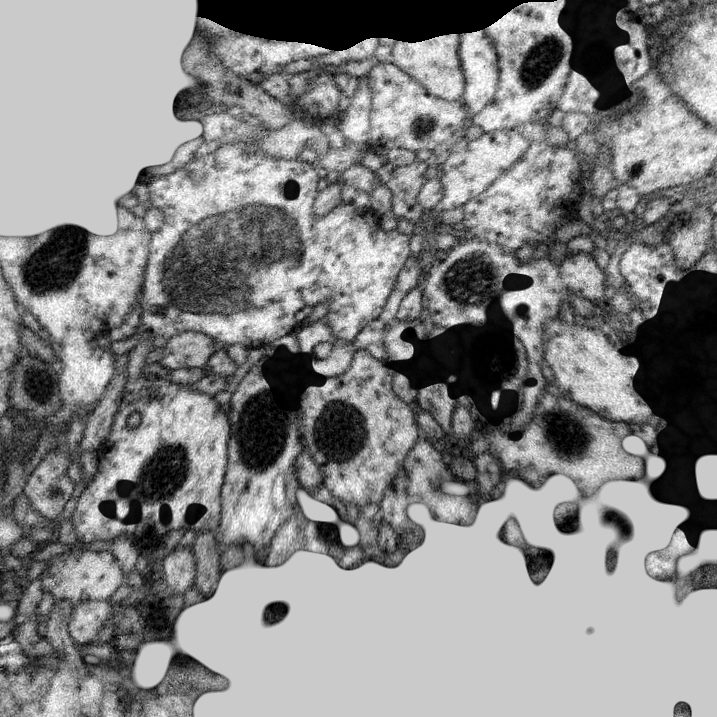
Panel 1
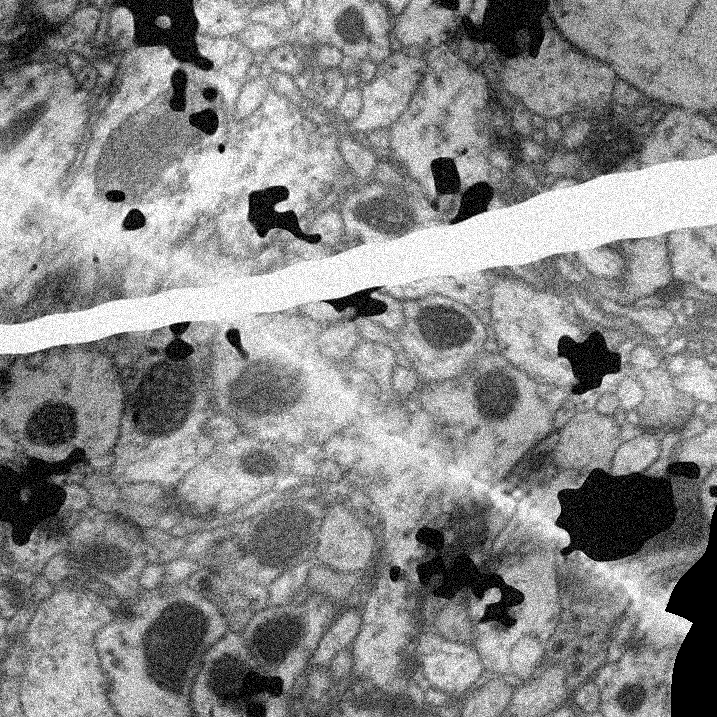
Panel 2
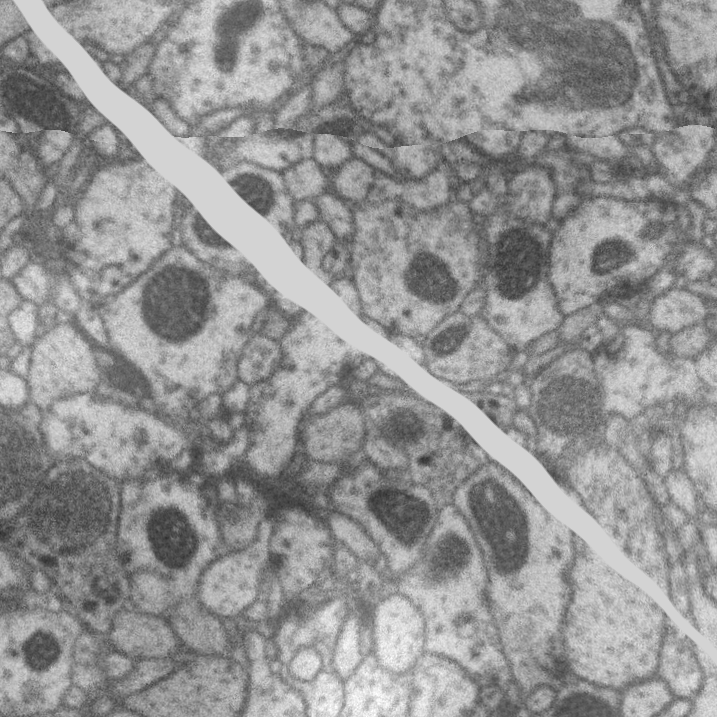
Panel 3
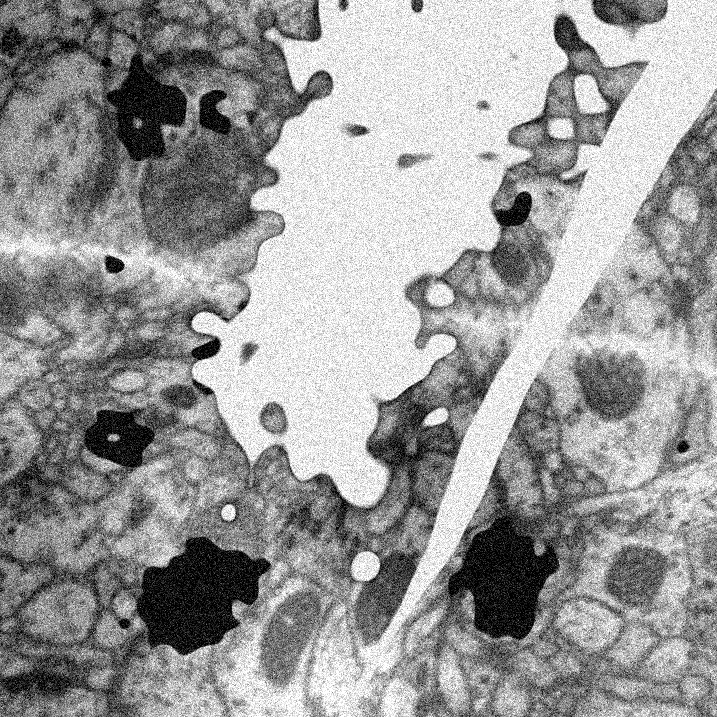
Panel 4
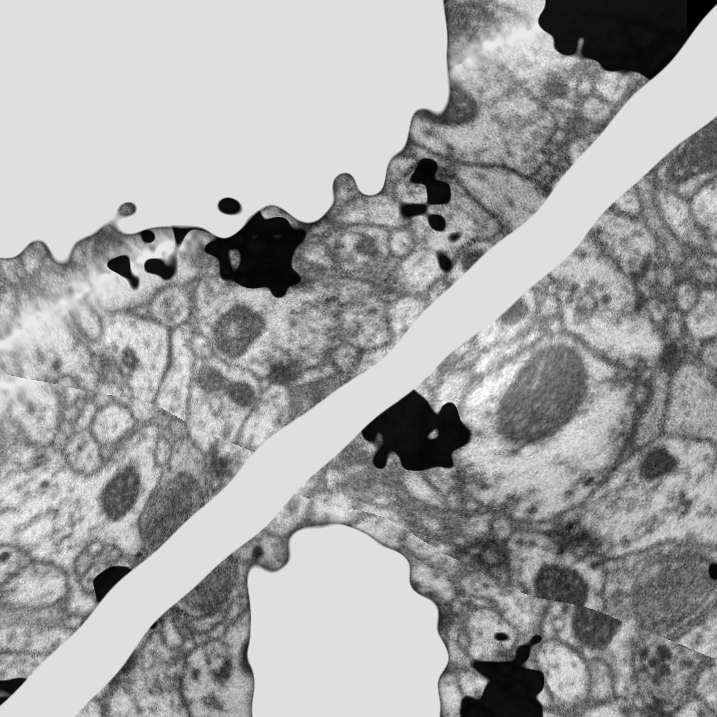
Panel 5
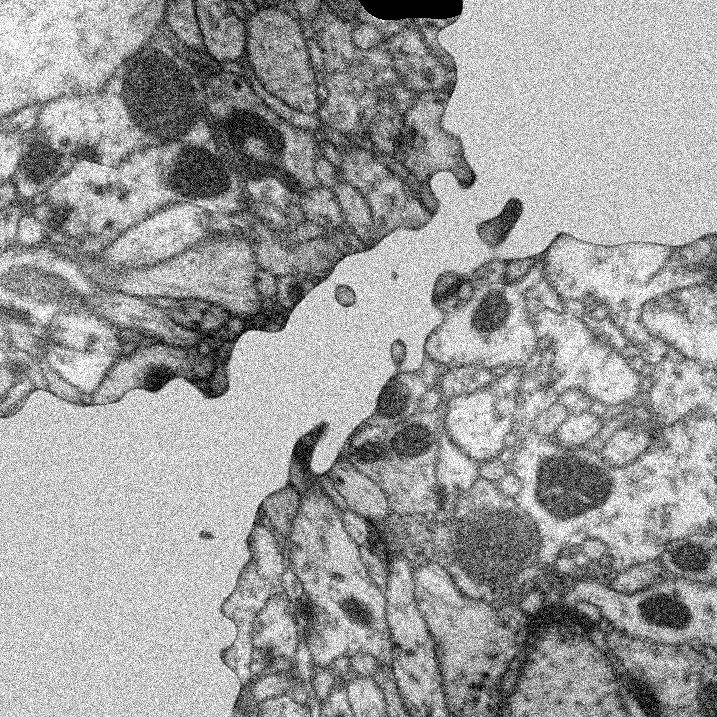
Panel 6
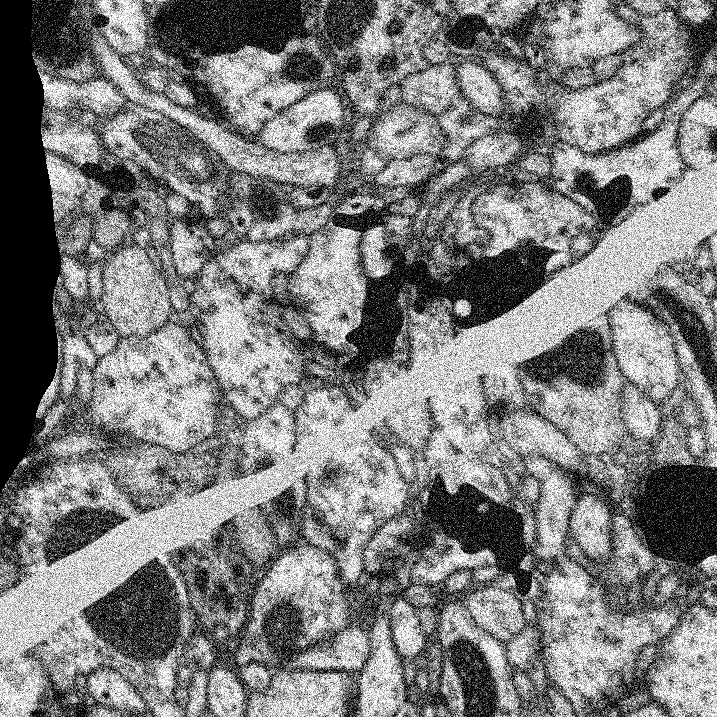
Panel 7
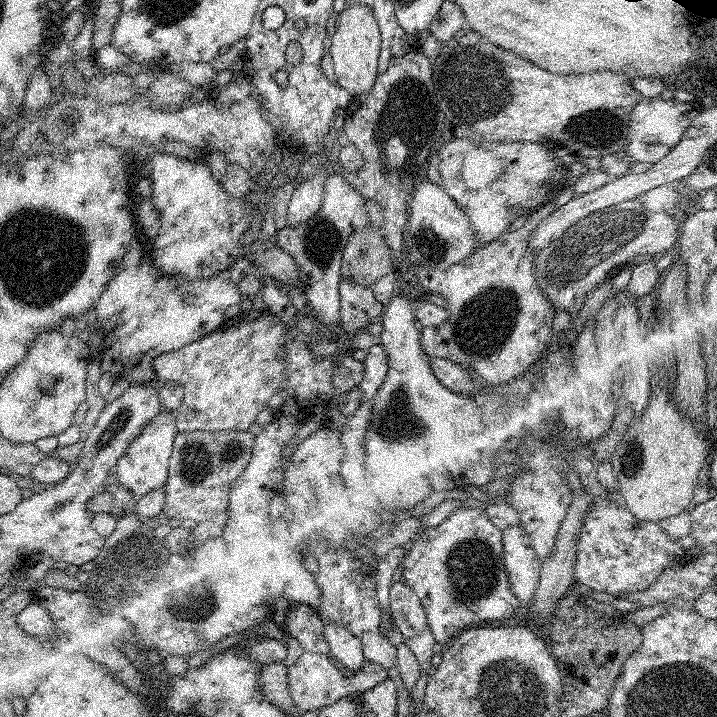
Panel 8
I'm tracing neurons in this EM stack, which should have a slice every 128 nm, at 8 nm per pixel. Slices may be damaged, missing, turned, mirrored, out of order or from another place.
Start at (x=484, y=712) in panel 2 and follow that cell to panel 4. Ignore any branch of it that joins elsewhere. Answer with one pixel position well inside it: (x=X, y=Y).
(x=639, y=640)

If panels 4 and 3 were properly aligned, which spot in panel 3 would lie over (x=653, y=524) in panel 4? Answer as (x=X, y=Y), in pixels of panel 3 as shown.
(x=151, y=468)

